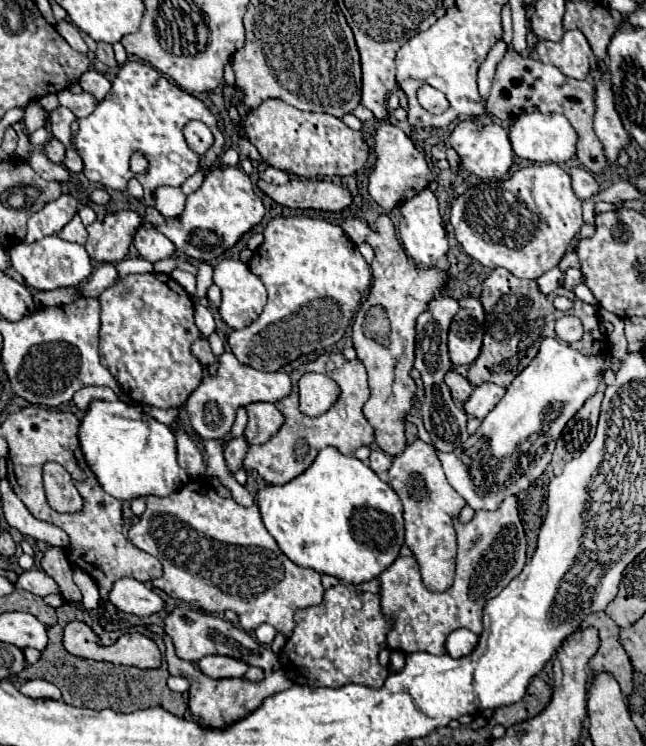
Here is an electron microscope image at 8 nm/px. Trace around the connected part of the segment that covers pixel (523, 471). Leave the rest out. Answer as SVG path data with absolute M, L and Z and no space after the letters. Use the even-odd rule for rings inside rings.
M544 339L540 345L540 351L536 359L510 383L506 389L506 395L498 401L498 405L482 419L482 425L474 435L468 437L464 445L454 449L452 453L438 453L444 473L448 477L448 483L466 499L466 503L472 509L496 509L502 499L508 495L508 487L514 485L514 495L528 489L548 467L552 451L556 447L556 441L568 423L568 419L584 405L592 393L598 391L598 385L602 383L600 373L610 367L610 355L608 357L584 357L576 353L566 343L560 343L556 339Z

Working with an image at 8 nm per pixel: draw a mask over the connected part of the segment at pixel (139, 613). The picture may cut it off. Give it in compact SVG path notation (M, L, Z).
M122 577L112 585L108 593L108 603L136 617L148 617L164 609L162 597L132 577Z

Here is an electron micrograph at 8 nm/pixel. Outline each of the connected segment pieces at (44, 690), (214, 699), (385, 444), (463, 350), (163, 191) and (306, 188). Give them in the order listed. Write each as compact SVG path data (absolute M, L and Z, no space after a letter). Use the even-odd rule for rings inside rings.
M44 679L26 681L26 683L20 687L20 693L28 695L28 697L34 697L34 699L60 699L60 697L62 697L60 689L58 689L54 683L44 681Z
M150 625L150 629L164 637L164 643L166 643L166 662L170 675L182 675L182 677L190 679L188 707L190 707L192 715L198 717L198 721L202 725L228 725L228 721L238 721L240 717L244 717L244 713L250 713L252 709L256 709L256 705L260 705L260 701L264 701L264 697L270 697L272 693L278 693L278 691L284 691L284 689L288 689L288 685L292 685L292 681L288 681L284 671L274 671L274 673L266 675L264 681L258 681L258 683L248 681L246 677L212 679L212 677L204 675L194 663L184 661L184 659L180 659L174 653L174 645L172 645L170 637L162 631L160 625Z
M380 215L376 221L376 229L370 229L366 221L360 219L346 219L342 223L344 233L356 243L368 243L374 249L372 261L372 289L366 303L360 307L354 319L352 341L358 357L364 361L368 371L368 385L370 385L370 399L364 403L364 415L374 427L378 447L388 453L390 457L398 457L406 447L406 433L404 433L404 417L412 407L412 397L416 393L416 383L410 377L414 367L414 325L416 317L426 309L428 301L436 297L440 287L444 285L444 271L438 267L422 269L408 261L402 245L394 237L394 225L386 215ZM372 305L382 305L388 321L390 321L390 337L388 345L382 345L364 335L364 317Z
M460 299L460 311L452 319L450 335L448 335L448 349L452 363L470 365L476 361L484 335L484 309L482 303L476 299Z
M158 187L154 191L154 199L156 199L156 209L164 215L164 217L176 217L184 211L184 203L186 203L186 195L180 187Z
M290 179L286 185L258 181L258 187L276 203L290 209L318 209L318 211L344 211L352 203L348 187L332 181Z

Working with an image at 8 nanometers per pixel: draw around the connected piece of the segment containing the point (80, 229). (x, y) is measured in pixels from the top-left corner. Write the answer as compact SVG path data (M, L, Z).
M76 215L64 229L60 229L60 239L64 239L64 241L74 241L74 243L80 243L80 245L86 243L88 233L86 233L86 227L82 225L82 221L80 221L78 215Z

